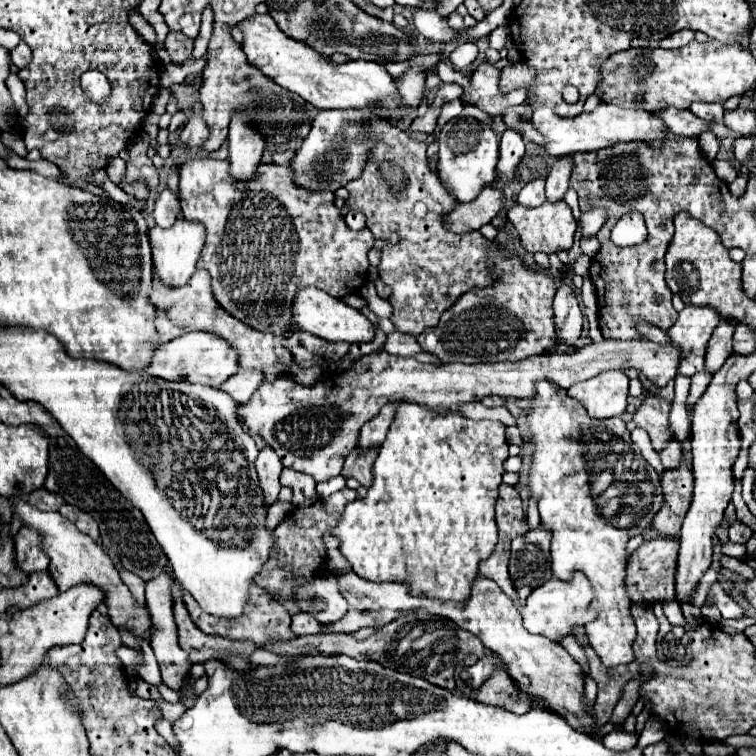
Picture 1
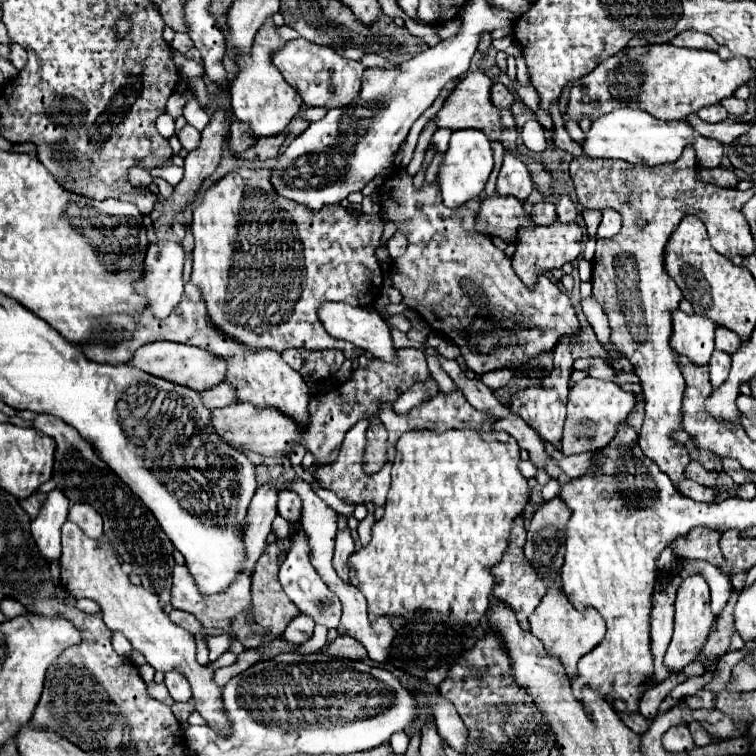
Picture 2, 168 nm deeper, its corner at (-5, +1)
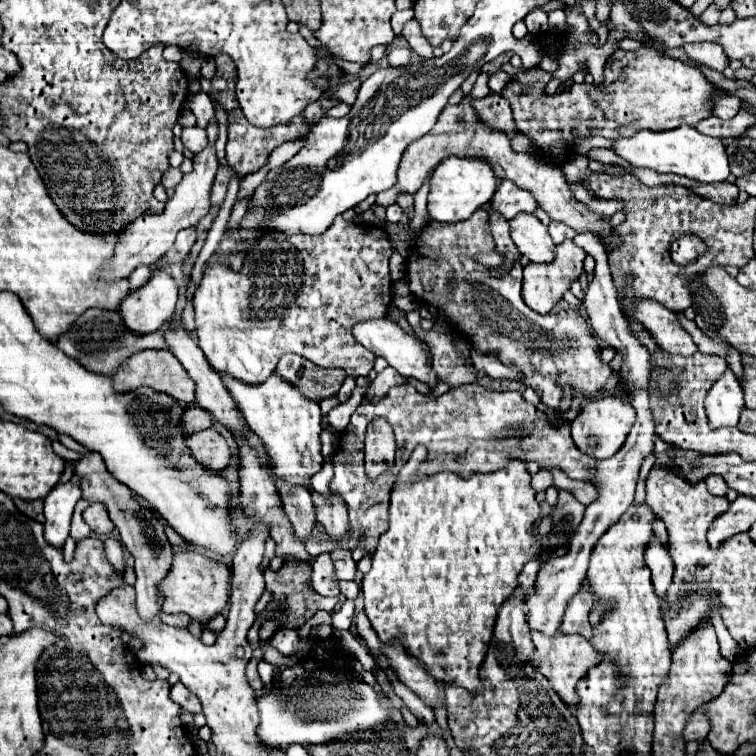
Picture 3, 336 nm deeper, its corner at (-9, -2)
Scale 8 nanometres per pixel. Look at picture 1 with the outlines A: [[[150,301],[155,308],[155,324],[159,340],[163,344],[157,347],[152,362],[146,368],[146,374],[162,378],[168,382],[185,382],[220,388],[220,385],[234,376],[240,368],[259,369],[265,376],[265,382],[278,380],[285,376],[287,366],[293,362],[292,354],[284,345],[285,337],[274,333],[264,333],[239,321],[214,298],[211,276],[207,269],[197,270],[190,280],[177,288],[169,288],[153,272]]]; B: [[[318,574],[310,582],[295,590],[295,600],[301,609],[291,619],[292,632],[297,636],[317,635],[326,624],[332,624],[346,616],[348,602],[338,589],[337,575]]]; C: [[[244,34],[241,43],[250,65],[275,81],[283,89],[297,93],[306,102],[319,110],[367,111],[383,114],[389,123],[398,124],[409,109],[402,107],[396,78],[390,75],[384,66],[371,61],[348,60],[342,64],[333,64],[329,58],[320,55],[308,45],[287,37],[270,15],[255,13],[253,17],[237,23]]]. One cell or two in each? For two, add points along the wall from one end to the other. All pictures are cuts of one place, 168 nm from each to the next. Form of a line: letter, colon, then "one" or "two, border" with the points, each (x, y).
A: two, border (162, 343), (196, 329), (211, 331), (219, 335), (235, 350), (241, 367)
B: two, border (301, 612), (304, 611), (312, 615), (323, 626)
C: one

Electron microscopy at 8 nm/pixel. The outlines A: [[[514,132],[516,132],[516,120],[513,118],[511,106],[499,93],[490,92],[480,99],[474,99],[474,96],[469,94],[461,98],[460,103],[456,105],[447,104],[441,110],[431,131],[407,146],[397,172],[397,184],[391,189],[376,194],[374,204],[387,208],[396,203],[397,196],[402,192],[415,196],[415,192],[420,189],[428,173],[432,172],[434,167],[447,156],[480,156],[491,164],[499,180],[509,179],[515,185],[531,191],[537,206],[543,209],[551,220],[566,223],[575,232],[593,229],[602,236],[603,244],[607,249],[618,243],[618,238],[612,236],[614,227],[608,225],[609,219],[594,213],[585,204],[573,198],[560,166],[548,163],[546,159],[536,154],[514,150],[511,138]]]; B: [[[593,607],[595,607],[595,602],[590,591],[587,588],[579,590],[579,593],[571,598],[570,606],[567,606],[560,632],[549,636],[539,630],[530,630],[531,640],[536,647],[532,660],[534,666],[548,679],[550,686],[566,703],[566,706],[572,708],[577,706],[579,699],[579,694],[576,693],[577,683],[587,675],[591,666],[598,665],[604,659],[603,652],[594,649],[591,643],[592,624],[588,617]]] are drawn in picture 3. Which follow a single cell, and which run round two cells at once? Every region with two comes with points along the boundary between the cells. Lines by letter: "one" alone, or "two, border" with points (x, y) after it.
A: two, border (474, 99), (473, 105), (477, 115), (492, 127), (504, 130), (510, 137)
B: two, border (560, 632), (579, 632), (590, 640)

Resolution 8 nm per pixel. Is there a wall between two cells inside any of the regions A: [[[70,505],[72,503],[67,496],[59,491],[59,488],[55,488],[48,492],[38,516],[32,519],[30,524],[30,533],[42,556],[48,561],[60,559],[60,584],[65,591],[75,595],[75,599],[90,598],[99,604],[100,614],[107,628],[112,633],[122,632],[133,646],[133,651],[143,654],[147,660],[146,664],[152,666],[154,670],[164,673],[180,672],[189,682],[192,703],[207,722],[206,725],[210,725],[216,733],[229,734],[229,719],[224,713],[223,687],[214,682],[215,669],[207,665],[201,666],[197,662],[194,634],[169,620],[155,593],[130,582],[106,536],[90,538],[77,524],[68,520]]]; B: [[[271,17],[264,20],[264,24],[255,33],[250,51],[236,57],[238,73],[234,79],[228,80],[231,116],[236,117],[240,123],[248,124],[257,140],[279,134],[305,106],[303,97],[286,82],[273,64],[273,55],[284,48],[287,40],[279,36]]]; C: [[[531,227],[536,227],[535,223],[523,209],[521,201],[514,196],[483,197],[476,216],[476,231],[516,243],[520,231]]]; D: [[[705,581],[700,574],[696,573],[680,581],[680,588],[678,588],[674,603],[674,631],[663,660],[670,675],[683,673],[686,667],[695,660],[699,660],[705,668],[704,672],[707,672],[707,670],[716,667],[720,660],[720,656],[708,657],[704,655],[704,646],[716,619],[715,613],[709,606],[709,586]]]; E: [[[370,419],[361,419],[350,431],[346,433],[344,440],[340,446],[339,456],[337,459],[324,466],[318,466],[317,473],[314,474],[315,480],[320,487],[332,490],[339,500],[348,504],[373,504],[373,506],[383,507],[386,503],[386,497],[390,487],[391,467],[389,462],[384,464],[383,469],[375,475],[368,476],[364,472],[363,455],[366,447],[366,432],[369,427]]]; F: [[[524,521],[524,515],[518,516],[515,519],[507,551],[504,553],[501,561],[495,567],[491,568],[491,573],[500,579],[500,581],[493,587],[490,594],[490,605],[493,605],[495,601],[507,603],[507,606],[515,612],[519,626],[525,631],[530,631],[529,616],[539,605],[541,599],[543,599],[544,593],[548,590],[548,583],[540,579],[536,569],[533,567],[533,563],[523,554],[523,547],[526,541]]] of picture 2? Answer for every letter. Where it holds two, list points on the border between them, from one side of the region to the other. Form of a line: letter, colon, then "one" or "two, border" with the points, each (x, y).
A: two, border (67, 519), (61, 527), (60, 558)
B: one
C: one
D: one
E: one
F: one

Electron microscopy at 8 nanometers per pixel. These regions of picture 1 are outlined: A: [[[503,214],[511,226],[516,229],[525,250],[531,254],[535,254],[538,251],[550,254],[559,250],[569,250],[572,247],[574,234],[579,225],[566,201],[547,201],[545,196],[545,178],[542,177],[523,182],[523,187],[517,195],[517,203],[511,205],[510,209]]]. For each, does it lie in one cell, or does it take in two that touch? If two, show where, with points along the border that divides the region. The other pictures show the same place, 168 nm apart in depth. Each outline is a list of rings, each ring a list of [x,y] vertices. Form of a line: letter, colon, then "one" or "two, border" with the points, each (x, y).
A: two, border (546, 201), (537, 206), (525, 206), (517, 203)

